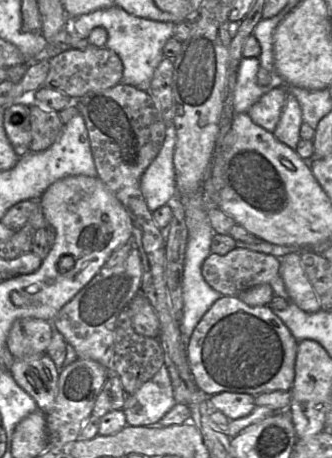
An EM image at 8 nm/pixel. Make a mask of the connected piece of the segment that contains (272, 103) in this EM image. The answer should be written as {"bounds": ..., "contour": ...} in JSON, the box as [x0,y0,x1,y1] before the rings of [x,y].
{"bounds":[247,86,286,132],"contour":[[[285,86],[273,88],[256,101],[248,109],[247,114],[255,124],[273,132],[280,119],[286,97]]]}

